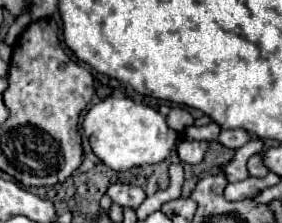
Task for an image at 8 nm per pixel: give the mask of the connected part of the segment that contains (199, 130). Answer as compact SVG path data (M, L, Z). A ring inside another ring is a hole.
M211 122L206 126L195 126L187 127L185 129L185 133L183 133L183 137L187 137L187 140L206 140L209 142L216 141L221 128L215 123Z

